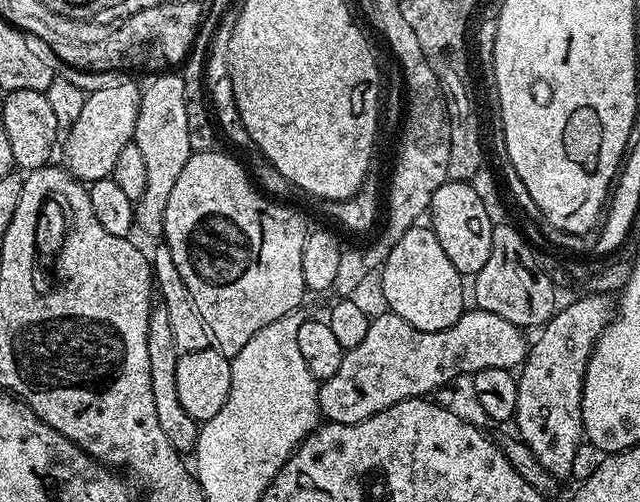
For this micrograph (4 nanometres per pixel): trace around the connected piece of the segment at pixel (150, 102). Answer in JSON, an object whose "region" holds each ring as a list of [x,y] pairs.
{"region":[[[160,72],[147,87],[143,87],[136,121],[136,147],[142,152],[146,164],[146,192],[137,202],[135,229],[159,239],[164,233],[166,204],[170,191],[178,181],[186,160],[194,153],[192,130],[188,127],[188,90],[176,72]]]}

